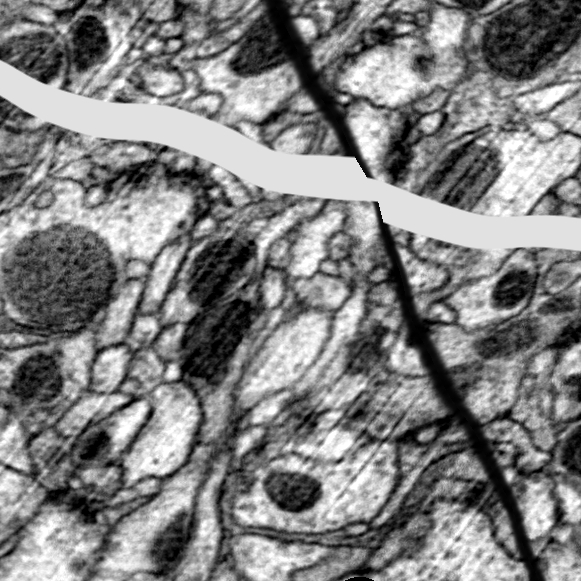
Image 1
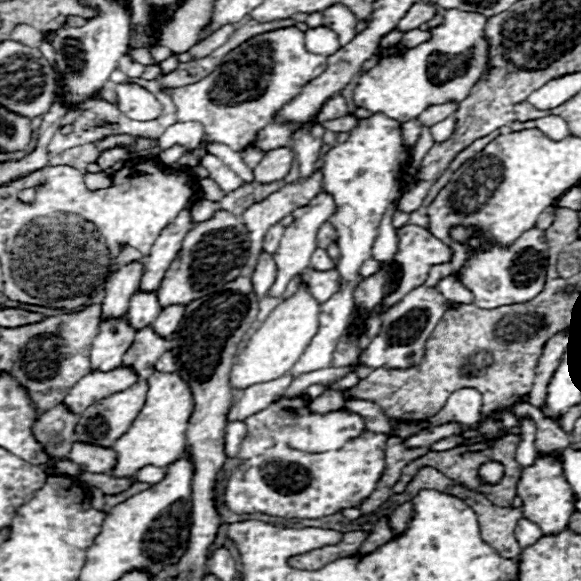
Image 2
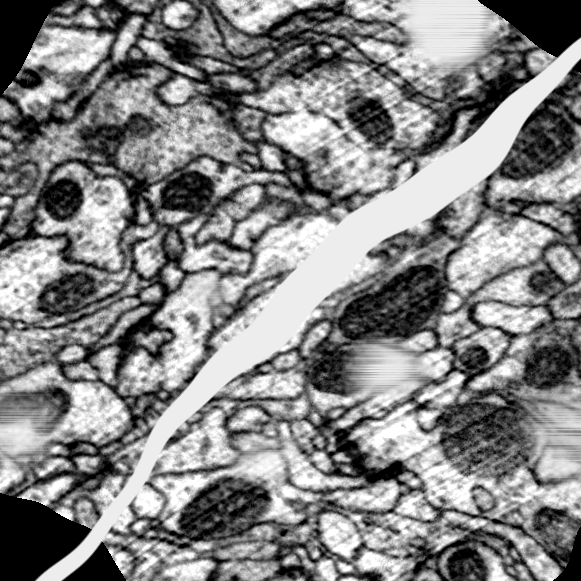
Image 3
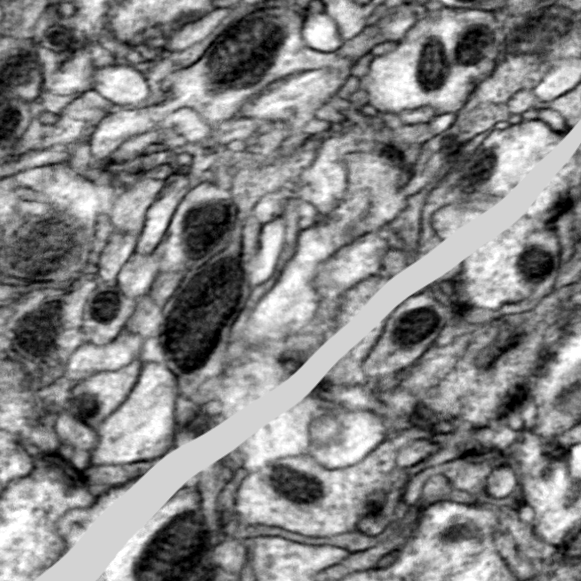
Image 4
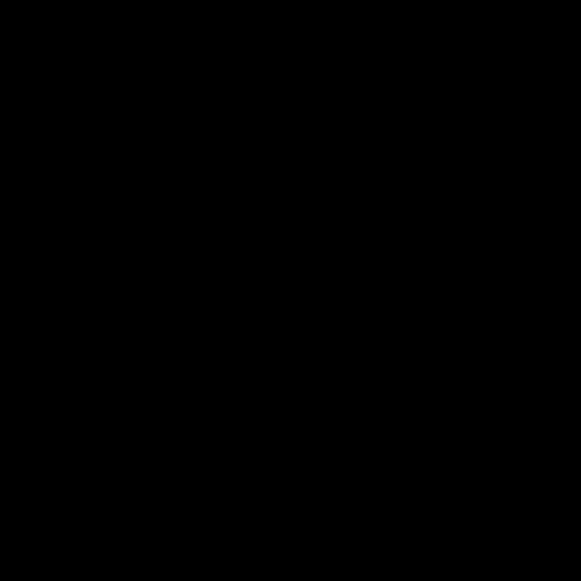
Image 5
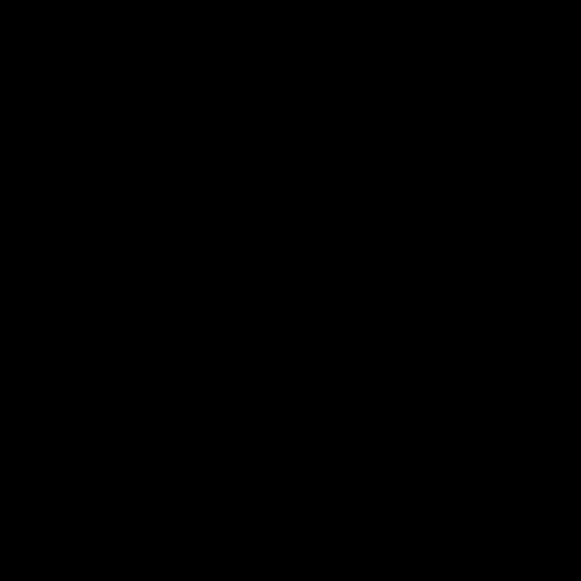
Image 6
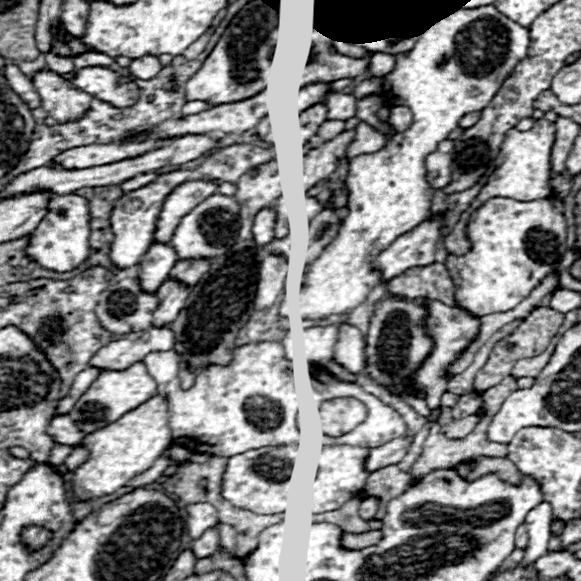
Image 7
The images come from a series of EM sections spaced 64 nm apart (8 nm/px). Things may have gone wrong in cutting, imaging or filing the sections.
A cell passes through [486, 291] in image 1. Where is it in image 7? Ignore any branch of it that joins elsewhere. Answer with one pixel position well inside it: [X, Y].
[515, 244]

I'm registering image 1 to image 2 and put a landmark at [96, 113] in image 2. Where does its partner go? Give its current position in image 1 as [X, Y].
[113, 90]

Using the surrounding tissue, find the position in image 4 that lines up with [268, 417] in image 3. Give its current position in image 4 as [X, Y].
[245, 156]

